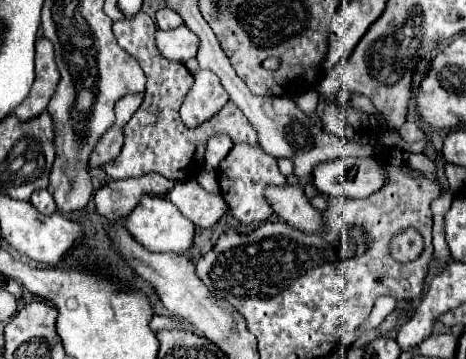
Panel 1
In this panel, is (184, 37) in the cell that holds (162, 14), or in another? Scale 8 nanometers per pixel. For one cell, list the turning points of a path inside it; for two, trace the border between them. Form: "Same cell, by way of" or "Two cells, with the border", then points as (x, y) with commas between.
Two cells, with the border (159, 29), (162, 29), (163, 31), (170, 31), (173, 29), (178, 29), (180, 26), (182, 26), (182, 24), (184, 24)

